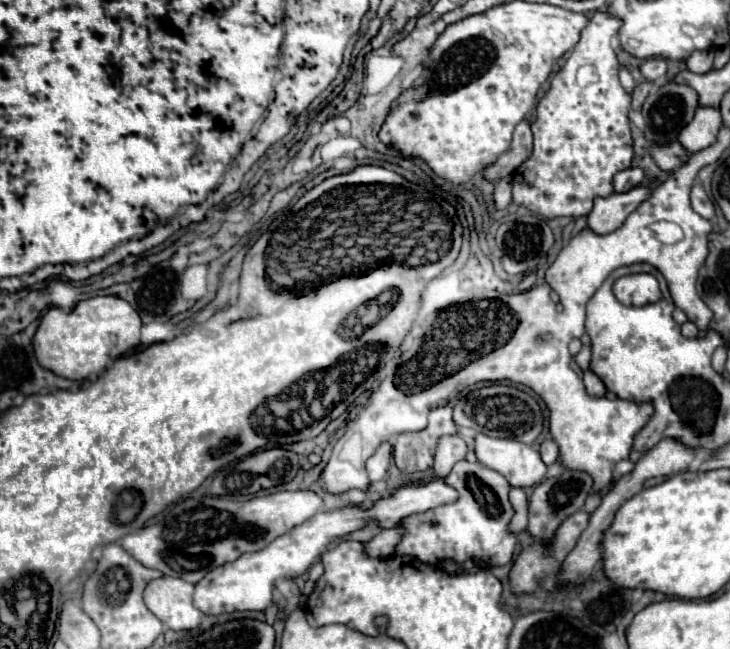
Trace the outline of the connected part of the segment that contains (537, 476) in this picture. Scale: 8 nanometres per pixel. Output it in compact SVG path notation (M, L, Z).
M480 433L474 437L474 453L482 465L502 473L512 487L532 487L546 477L546 465L530 445Z

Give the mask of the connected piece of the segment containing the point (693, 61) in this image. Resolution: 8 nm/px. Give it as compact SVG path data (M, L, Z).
M695 51L686 59L688 71L697 74L704 74L713 67L714 51Z

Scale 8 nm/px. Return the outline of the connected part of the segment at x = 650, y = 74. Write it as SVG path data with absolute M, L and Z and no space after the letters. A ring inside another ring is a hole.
M660 57L658 59L648 59L648 61L644 61L640 71L642 71L644 79L648 79L648 81L662 81L666 71L668 71L668 65Z

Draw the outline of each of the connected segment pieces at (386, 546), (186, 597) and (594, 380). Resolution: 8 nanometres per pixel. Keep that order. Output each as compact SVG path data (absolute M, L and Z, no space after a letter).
M400 527L384 529L378 535L374 535L370 541L364 543L364 555L366 557L376 557L376 559L388 559L400 537L402 537Z
M160 577L146 585L144 603L170 629L192 631L202 619L200 609L192 603L192 593L192 583L176 577Z
M590 369L584 371L584 385L586 385L586 391L588 391L590 395L594 395L594 397L602 397L602 395L606 393L604 383L602 383Z

